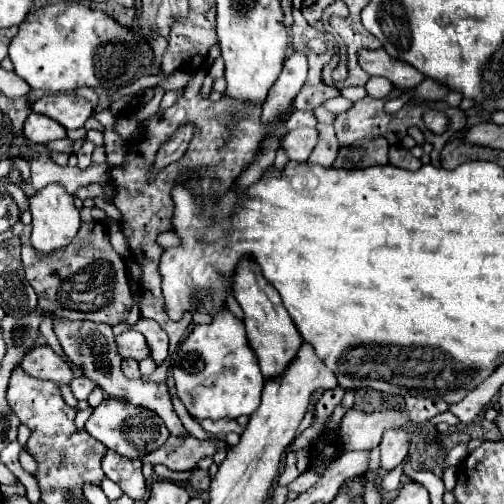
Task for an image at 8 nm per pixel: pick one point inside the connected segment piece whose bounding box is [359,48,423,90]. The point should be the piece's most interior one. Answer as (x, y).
(376, 62)

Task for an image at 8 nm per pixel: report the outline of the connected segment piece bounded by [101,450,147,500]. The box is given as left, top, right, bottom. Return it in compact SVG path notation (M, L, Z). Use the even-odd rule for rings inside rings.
M107 450L101 460L103 472L109 480L119 484L119 488L131 496L133 500L141 500L145 496L145 478L141 472L141 460L123 458L113 450Z

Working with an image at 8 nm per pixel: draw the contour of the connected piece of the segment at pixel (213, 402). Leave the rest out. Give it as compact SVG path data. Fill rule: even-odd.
M219 308L211 312L213 320L209 324L197 324L191 334L185 338L185 342L179 348L179 358L173 362L173 378L177 386L177 396L189 410L193 418L239 418L239 416L251 416L261 402L261 390L263 390L263 374L257 364L255 352L249 348L245 340L245 328L243 322L227 308Z

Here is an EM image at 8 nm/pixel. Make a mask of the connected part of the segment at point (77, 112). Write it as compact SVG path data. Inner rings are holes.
M49 94L31 104L31 110L59 122L63 128L81 128L93 114L91 102L75 94Z

